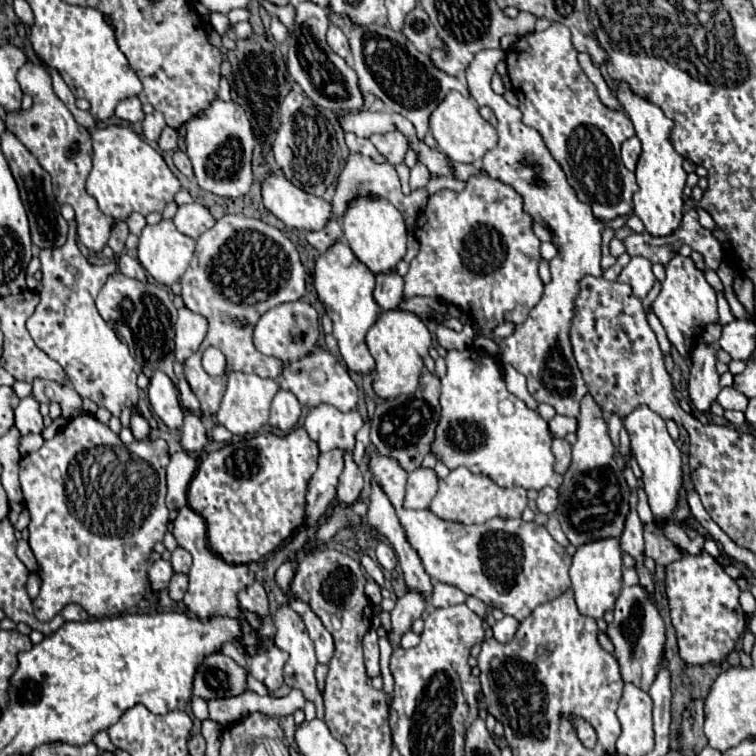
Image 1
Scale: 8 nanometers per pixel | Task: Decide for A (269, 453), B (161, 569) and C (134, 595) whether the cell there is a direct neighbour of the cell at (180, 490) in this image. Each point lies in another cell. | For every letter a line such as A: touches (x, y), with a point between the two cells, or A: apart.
A: touches (191, 480)
B: apart
C: touches (166, 484)

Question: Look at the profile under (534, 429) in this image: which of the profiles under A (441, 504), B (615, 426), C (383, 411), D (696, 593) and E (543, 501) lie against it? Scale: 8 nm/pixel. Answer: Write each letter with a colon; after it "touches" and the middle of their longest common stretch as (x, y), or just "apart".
A: touches (488, 478)
B: apart
C: touches (439, 414)
D: apart
E: touches (548, 486)

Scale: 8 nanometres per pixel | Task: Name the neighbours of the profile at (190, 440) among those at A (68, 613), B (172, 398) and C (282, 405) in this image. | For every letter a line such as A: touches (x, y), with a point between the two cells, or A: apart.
A: apart
B: touches (183, 420)
C: apart

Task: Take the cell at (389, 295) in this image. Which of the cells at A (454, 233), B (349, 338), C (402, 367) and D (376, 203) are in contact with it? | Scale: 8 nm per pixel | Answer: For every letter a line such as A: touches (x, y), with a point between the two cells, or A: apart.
A: touches (403, 288)
B: touches (373, 294)
C: touches (390, 309)
D: touches (384, 273)

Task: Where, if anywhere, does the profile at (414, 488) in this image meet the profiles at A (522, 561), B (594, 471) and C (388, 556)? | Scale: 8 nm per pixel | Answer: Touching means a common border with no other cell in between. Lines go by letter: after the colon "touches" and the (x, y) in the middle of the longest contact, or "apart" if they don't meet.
A: touches (403, 498)
B: apart
C: apart

